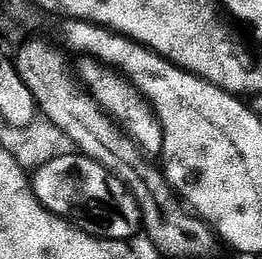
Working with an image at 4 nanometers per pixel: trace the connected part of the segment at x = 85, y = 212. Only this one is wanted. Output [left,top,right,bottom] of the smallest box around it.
[31,152,142,242]

